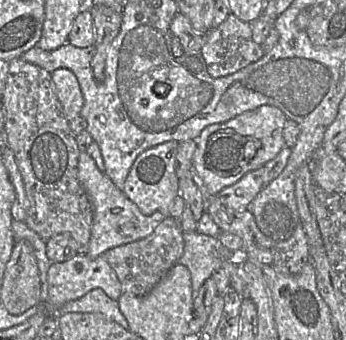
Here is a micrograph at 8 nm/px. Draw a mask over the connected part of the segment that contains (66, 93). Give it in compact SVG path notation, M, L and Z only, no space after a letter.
M68 69L51 73L52 82L59 102L68 121L81 114L84 98L77 77Z

